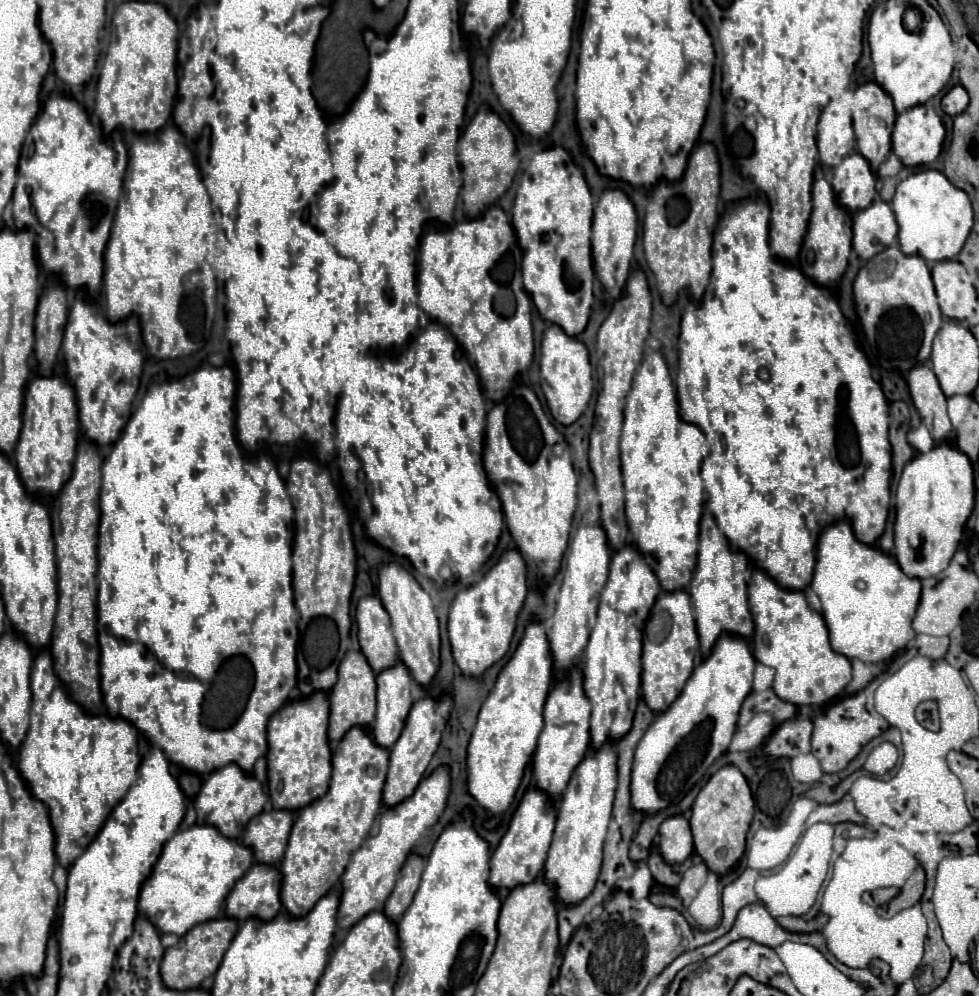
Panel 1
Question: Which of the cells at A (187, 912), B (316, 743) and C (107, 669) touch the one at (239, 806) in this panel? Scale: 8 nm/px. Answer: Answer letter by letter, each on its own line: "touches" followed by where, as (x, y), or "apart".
A: touches (221, 832)
B: touches (267, 794)
C: touches (227, 764)

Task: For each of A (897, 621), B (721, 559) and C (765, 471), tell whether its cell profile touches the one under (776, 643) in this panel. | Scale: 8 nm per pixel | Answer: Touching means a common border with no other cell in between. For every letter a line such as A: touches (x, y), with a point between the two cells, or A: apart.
A: touches (829, 640)
B: touches (750, 612)
C: touches (778, 583)

